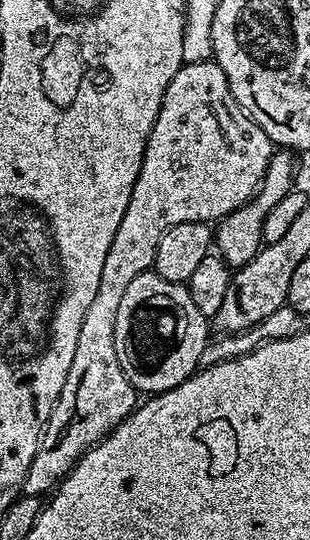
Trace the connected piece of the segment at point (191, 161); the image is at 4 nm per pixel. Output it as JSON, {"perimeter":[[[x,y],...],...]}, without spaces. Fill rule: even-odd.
{"perimeter":[[[210,59],[182,64],[181,69],[175,71],[175,79],[167,83],[159,115],[151,127],[141,170],[135,179],[127,211],[123,211],[123,223],[119,223],[119,231],[115,231],[115,239],[111,239],[107,259],[103,259],[99,289],[95,291],[95,299],[91,299],[91,307],[87,307],[87,315],[83,315],[79,339],[75,343],[75,359],[71,359],[71,371],[67,371],[67,383],[63,383],[63,391],[41,431],[35,459],[31,459],[31,467],[27,467],[27,475],[21,484],[24,496],[44,498],[52,494],[61,478],[73,469],[73,464],[93,445],[99,444],[115,426],[123,423],[123,419],[131,416],[139,404],[137,389],[131,387],[127,375],[123,375],[123,367],[119,367],[119,359],[115,355],[115,311],[119,311],[127,283],[131,283],[135,275],[152,270],[159,239],[163,239],[172,225],[196,221],[216,223],[246,205],[261,188],[261,180],[265,178],[274,152],[275,146],[267,131],[255,124],[243,107],[239,107],[235,95],[231,95],[227,75],[223,75],[223,67],[219,67],[216,61]]]}

